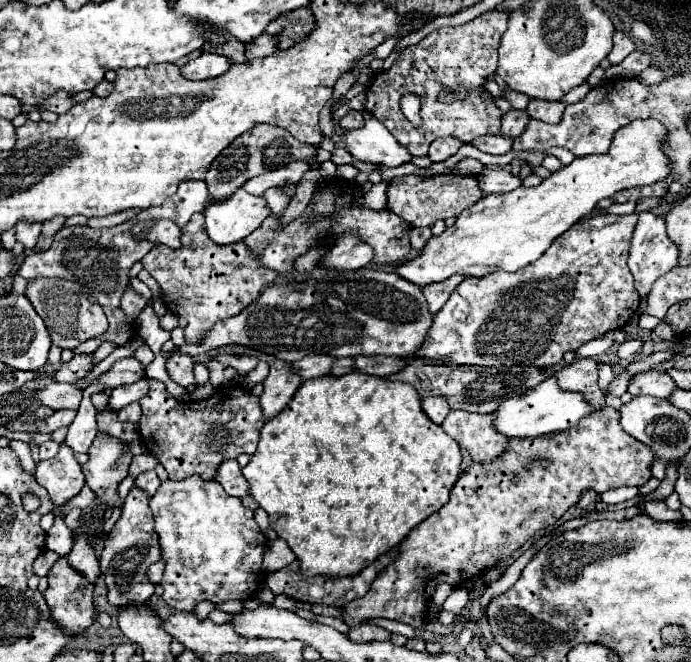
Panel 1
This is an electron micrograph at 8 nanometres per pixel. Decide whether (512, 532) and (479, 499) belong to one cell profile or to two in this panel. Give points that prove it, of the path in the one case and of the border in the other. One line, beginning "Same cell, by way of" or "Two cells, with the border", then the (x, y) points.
Same cell, by way of (492, 516)

